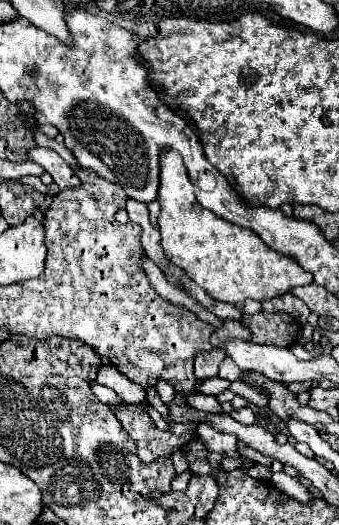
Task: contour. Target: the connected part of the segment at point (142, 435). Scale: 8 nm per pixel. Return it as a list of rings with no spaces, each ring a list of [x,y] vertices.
[[[145,400],[139,406],[127,404],[127,402],[123,402],[117,408],[111,406],[111,410],[117,416],[117,420],[121,422],[123,430],[133,438],[133,442],[137,446],[137,456],[145,464],[155,462],[159,458],[163,458],[163,460],[171,458],[177,450],[183,450],[195,438],[193,430],[189,430],[181,436],[157,430],[155,422],[147,414],[147,408],[145,408],[147,404],[149,402]]]

